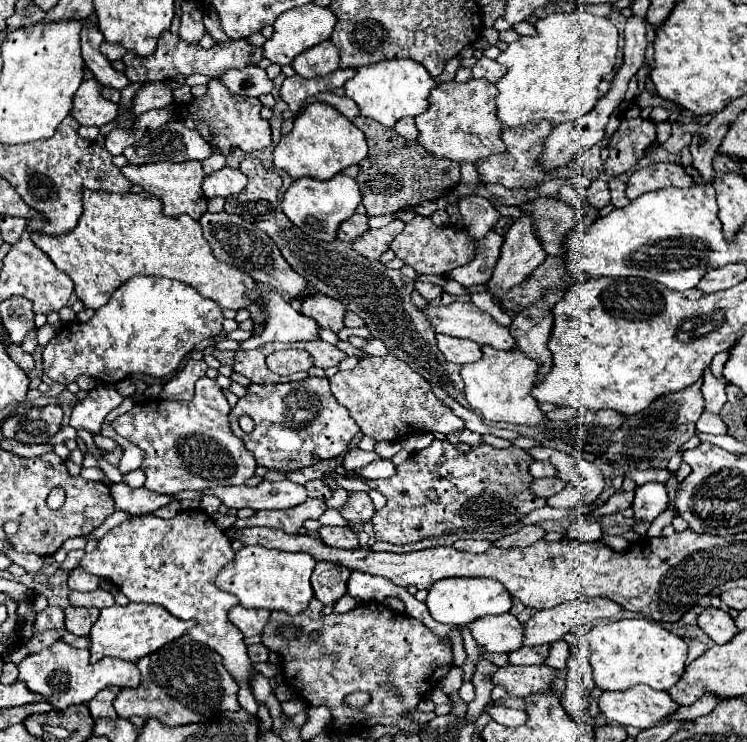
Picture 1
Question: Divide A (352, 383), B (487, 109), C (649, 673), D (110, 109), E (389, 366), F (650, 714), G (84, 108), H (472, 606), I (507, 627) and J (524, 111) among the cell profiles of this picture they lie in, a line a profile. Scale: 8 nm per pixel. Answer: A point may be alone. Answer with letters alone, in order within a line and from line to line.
A E
B
C
D G
F
H
I
J

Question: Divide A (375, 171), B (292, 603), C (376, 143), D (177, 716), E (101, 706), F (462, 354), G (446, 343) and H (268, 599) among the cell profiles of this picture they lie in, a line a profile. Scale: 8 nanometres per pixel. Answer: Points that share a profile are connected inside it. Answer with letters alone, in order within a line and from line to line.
A C
B H
D
E
F G

